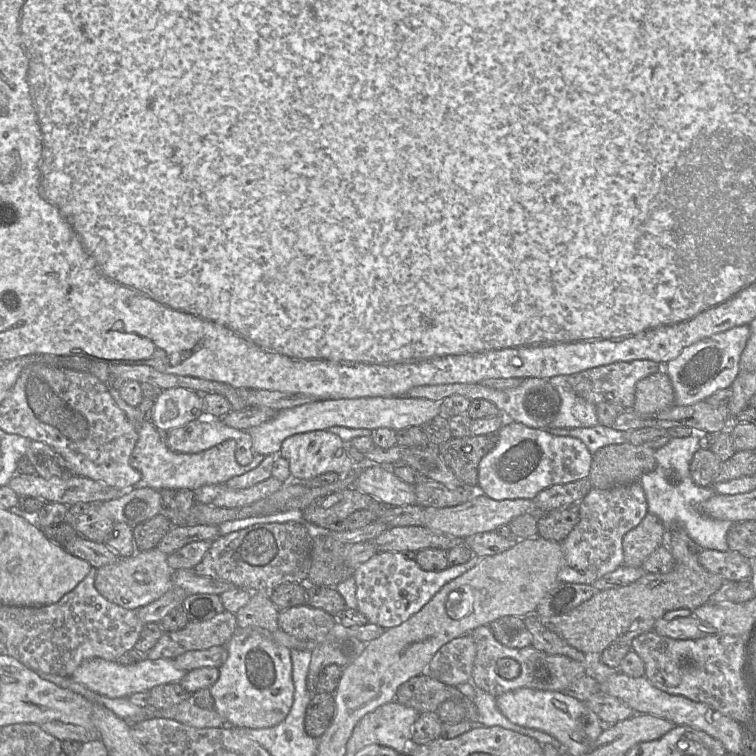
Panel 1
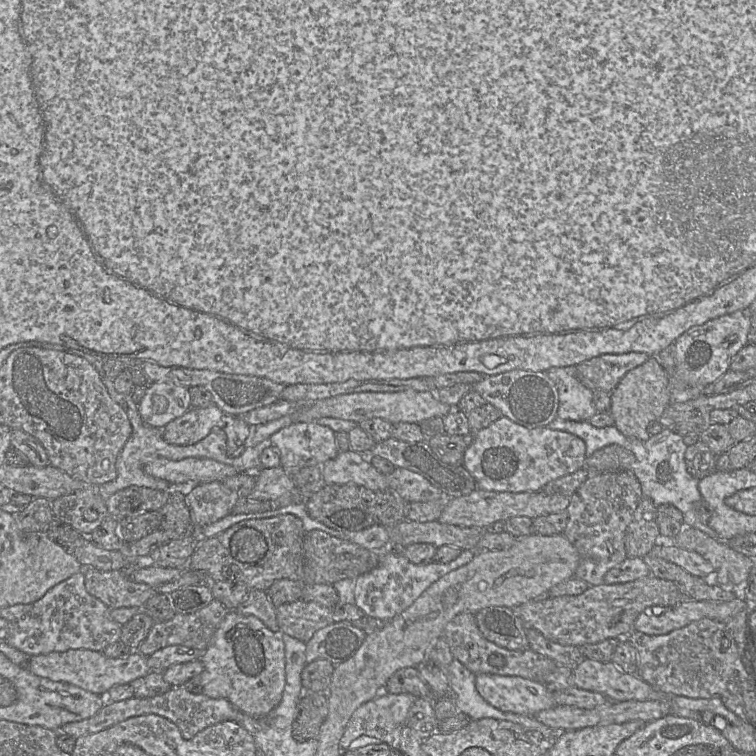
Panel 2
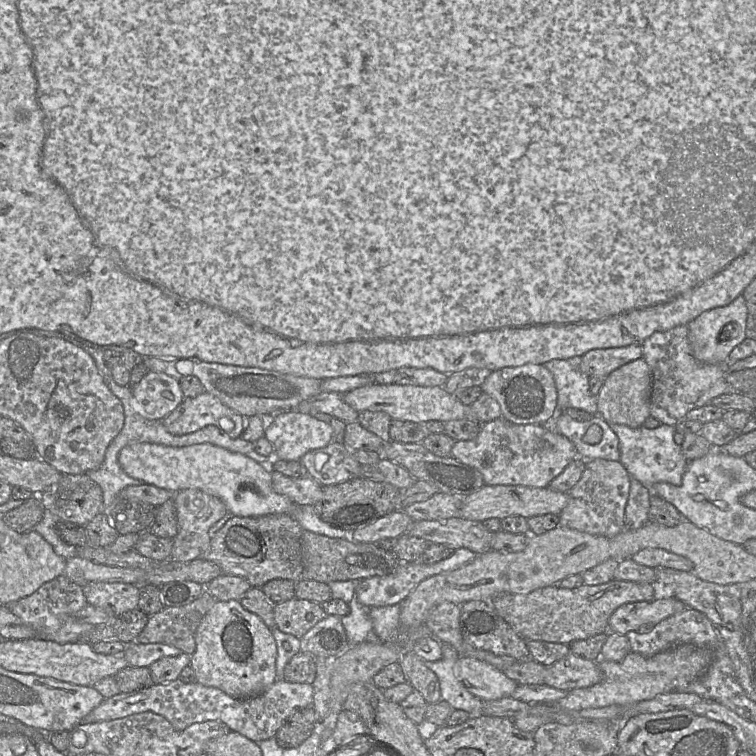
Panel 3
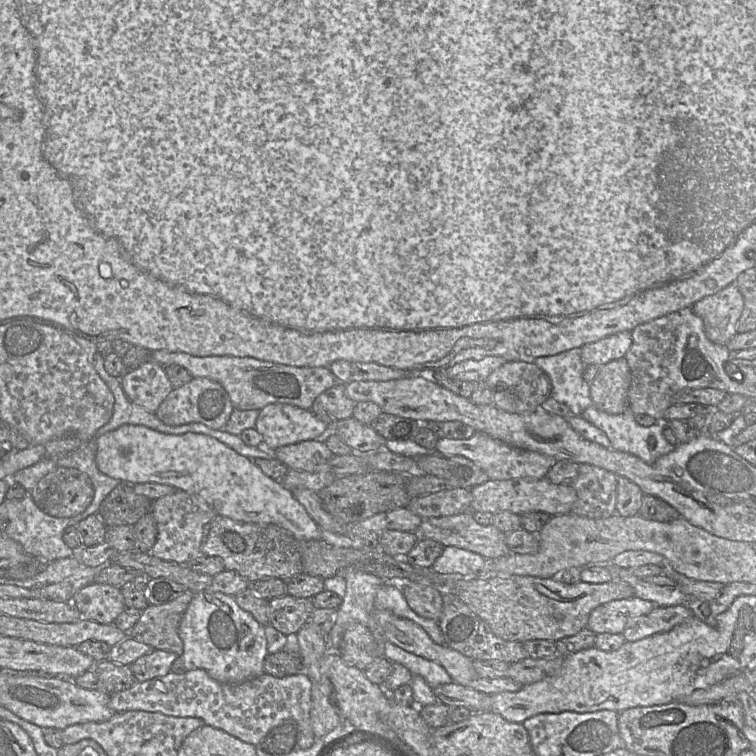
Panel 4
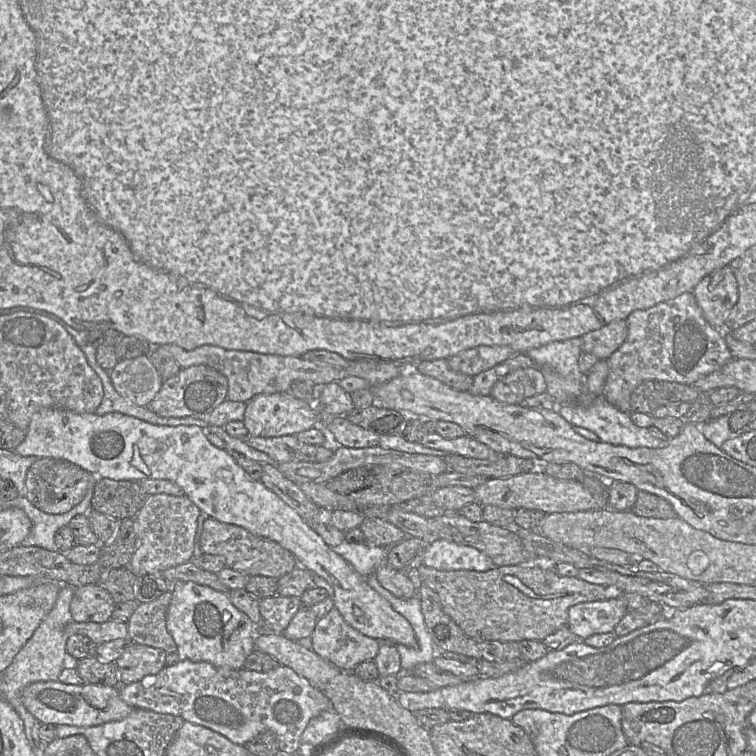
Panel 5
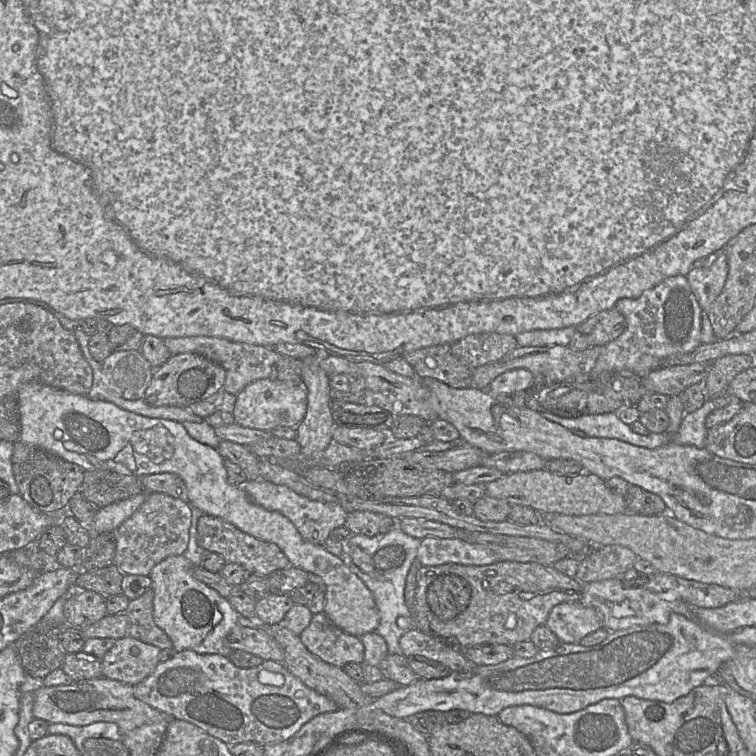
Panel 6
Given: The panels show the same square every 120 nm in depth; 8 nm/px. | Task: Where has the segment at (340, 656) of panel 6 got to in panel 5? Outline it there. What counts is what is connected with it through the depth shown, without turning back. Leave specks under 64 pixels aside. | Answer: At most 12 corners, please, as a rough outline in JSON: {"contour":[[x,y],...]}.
{"contour":[[336,608],[317,620],[316,654],[348,672],[374,660],[380,643]]}

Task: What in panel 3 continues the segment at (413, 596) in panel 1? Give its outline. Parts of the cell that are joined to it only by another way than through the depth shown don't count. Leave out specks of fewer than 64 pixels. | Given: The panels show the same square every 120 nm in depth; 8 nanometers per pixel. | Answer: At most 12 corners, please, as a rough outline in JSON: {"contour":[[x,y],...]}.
{"contour":[[460,548],[435,564],[402,563],[356,582],[366,608],[400,605],[424,580],[476,557]]}

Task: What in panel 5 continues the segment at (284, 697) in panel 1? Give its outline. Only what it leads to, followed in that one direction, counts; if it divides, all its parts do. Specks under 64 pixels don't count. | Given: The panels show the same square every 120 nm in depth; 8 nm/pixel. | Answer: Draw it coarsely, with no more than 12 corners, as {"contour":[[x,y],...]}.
{"contour":[[170,583],[179,660],[241,669],[255,625],[224,593]]}

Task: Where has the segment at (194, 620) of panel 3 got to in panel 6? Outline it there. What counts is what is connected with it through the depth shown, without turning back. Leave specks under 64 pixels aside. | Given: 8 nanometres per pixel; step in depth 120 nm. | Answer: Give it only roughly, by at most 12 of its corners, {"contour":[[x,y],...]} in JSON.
{"contour":[[153,590],[130,600],[127,636],[173,648],[153,620]]}

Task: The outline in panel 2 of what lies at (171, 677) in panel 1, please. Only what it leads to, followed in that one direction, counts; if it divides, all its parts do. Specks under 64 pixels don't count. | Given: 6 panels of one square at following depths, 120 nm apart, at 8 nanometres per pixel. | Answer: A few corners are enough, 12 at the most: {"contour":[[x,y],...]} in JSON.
{"contour":[[138,650],[31,656],[37,676],[105,695],[152,671]]}

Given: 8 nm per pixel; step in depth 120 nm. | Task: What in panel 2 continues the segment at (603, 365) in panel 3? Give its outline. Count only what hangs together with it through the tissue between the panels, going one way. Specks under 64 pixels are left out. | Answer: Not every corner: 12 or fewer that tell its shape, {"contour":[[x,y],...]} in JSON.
{"contour":[[645,352],[602,354],[576,365],[589,389],[611,393]]}

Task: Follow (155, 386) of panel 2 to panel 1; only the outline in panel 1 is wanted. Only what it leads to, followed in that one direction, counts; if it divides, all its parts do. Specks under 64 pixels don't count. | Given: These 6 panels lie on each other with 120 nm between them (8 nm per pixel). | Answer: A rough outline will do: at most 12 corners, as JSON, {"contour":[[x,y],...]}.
{"contour":[[162,390],[151,422],[165,434],[204,417],[201,395]]}

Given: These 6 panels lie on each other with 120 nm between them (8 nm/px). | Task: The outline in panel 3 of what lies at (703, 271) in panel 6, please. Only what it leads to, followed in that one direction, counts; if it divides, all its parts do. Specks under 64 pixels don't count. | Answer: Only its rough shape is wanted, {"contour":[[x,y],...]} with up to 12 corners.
{"contour":[[742,294],[688,323],[694,357],[726,365],[746,339]]}

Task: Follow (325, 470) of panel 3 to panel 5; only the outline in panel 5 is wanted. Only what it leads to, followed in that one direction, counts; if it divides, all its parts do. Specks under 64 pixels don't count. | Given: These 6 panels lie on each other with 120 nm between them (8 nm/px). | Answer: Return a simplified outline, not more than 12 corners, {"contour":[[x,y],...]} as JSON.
{"contour":[[295,435],[247,436],[244,441],[278,463],[295,460]]}

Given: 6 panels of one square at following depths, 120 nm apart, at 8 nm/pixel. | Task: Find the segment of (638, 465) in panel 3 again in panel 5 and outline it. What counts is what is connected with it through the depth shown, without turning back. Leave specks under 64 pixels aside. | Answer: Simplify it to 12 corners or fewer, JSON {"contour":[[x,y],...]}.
{"contour":[[603,396],[590,404],[562,405],[571,425],[602,442],[630,448],[664,448],[669,439],[636,426],[630,413]]}

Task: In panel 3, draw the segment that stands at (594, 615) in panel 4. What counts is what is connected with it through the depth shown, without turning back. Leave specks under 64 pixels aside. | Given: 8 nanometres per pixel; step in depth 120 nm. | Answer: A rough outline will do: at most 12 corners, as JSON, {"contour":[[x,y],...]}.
{"contour":[[673,596],[623,604],[608,632],[646,633],[686,605]]}

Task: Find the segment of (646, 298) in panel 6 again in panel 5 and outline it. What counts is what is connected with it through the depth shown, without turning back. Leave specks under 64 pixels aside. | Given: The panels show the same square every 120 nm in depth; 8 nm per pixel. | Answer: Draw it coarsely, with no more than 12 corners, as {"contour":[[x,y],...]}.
{"contour":[[693,292],[626,321],[603,397],[691,385],[734,359]]}

